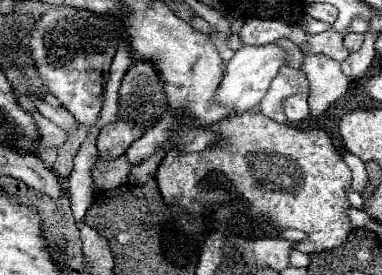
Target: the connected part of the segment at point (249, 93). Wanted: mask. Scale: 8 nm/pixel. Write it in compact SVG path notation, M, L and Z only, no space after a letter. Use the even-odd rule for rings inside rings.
M268 43L268 45L260 45L260 47L250 47L250 45L244 45L242 49L238 49L234 53L234 57L228 61L226 65L226 75L222 79L222 85L216 93L216 99L228 107L234 107L238 113L244 113L244 111L250 111L254 109L260 99L266 95L268 87L270 87L270 81L278 75L278 69L282 65L286 65L286 51L274 43Z

